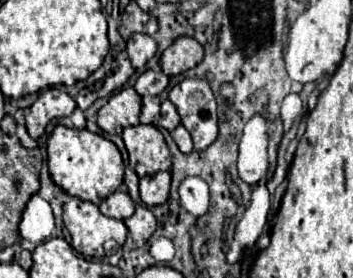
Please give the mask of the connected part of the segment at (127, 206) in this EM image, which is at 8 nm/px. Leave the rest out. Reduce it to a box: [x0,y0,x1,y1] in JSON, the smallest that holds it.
[99,191,135,221]

